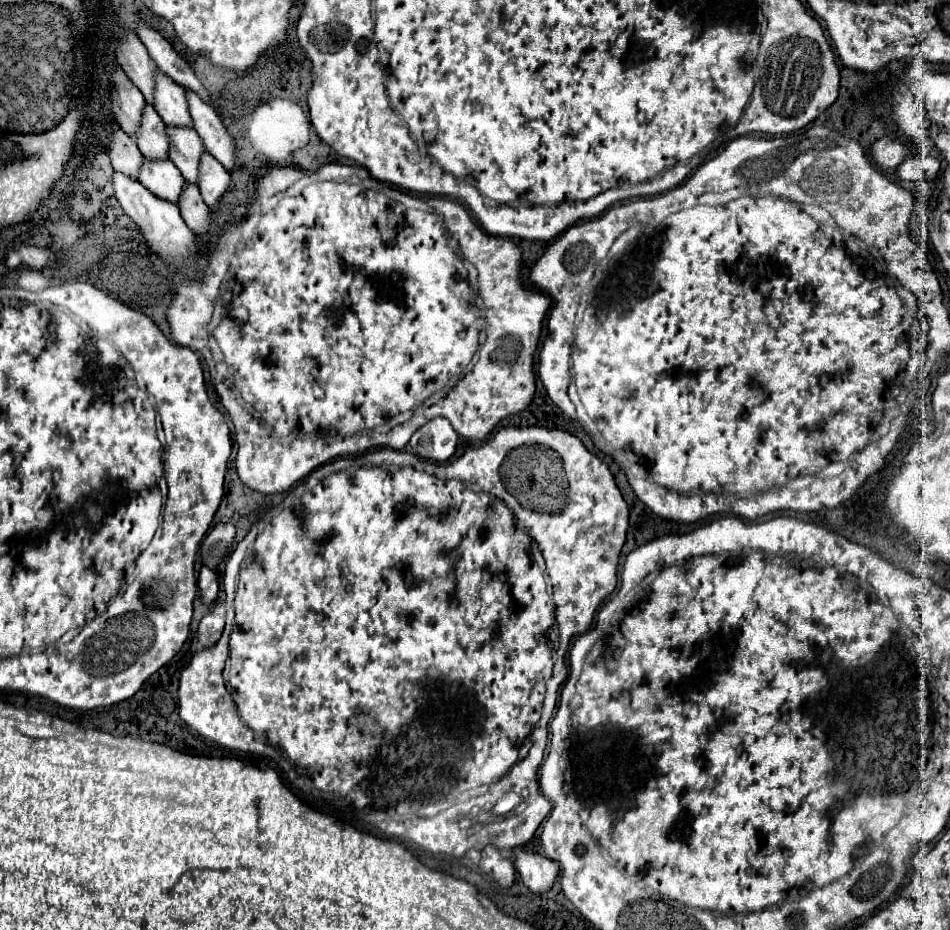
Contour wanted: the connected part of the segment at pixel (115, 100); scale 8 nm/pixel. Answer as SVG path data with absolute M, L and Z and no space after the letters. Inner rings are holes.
M122 69L112 71L110 81L114 85L114 89L110 91L110 103L112 103L114 117L118 125L132 137L140 123L142 107L146 103L144 95L140 93L140 89L136 89L136 85L126 77Z

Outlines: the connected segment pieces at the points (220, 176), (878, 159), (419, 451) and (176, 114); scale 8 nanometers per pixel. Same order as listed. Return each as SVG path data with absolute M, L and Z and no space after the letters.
M204 151L200 157L200 175L198 175L198 189L208 207L214 207L216 199L224 195L230 185L228 171L208 153Z
M882 137L872 143L870 155L880 169L896 169L906 159L906 147L896 139Z
M442 417L428 421L410 439L412 451L420 459L426 459L432 463L448 461L456 453L456 445L458 445L458 435L452 429L452 425Z
M158 71L154 77L154 109L158 111L158 115L166 125L192 127L184 87L180 87L162 71Z

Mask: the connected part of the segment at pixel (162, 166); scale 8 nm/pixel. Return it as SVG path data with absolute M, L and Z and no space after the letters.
M144 159L138 171L138 181L158 197L164 197L172 203L178 201L184 185L184 177L180 177L180 171L170 159Z

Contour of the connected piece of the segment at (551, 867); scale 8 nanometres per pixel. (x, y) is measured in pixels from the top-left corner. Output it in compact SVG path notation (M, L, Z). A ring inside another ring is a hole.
M524 847L514 849L514 867L520 873L524 885L532 891L532 893L546 893L552 889L556 877L558 877L558 865L552 859L542 857L540 853L534 851L526 851Z

